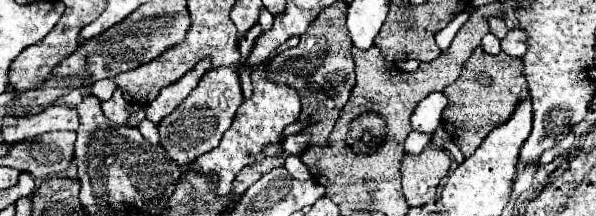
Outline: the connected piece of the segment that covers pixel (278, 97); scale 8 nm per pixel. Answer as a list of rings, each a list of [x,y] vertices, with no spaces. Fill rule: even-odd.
[[[264,68],[252,70],[252,86],[254,86],[254,94],[250,100],[244,100],[244,104],[238,108],[232,126],[224,134],[224,142],[220,142],[218,148],[206,152],[196,160],[198,170],[206,170],[206,174],[218,176],[218,190],[216,190],[218,194],[228,194],[232,190],[232,180],[236,178],[236,174],[246,164],[262,160],[264,158],[262,146],[270,142],[280,142],[284,126],[296,122],[300,116],[298,94],[290,86],[278,86],[268,82]]]

